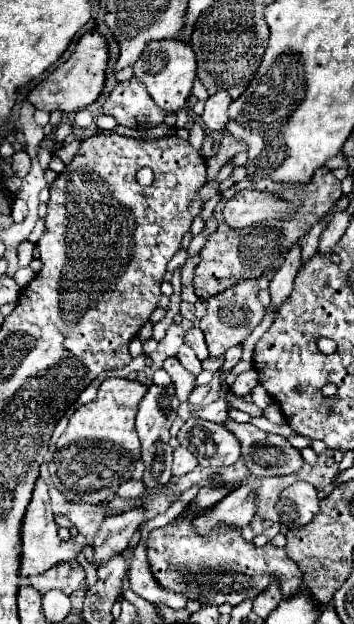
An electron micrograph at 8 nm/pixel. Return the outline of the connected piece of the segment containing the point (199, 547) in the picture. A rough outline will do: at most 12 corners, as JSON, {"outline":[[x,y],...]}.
{"outline":[[192,516],[148,534],[164,590],[202,606],[254,600],[272,580],[284,598],[300,570],[284,548],[240,528],[198,534]]}

